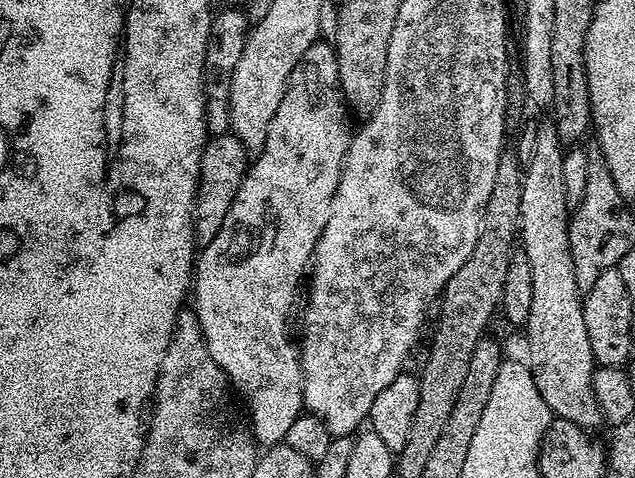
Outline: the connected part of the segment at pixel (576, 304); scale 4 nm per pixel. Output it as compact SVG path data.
M537 123L535 149L531 161L524 164L519 201L519 247L531 265L531 313L523 328L529 346L527 366L533 374L539 397L547 401L554 416L586 429L602 426L599 401L595 401L593 373L595 364L587 325L583 325L583 292L575 285L575 261L571 261L569 217L571 205L563 189L565 151L557 124Z

